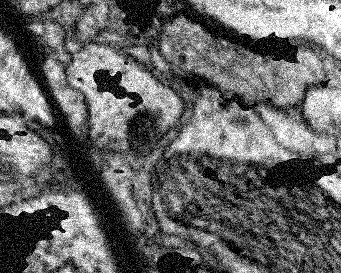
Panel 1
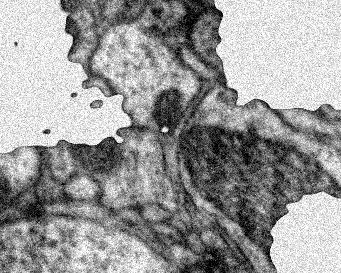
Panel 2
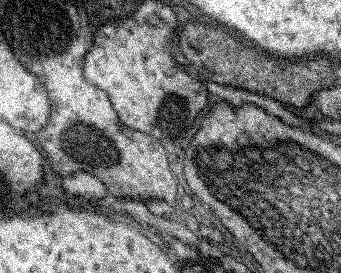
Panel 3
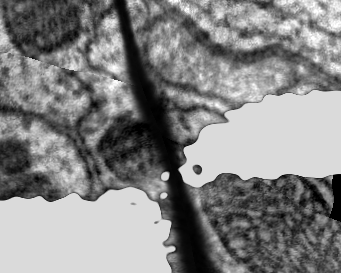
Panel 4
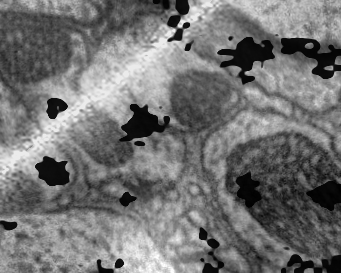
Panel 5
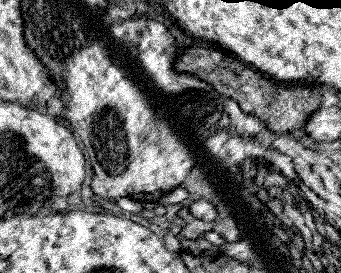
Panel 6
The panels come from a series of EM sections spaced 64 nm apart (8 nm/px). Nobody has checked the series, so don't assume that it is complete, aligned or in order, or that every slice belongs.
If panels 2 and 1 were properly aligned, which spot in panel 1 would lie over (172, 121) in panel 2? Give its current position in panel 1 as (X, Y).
(150, 144)

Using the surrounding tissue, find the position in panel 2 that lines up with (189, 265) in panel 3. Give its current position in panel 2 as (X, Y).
(186, 270)

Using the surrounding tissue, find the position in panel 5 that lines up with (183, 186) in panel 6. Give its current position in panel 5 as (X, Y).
(175, 186)

